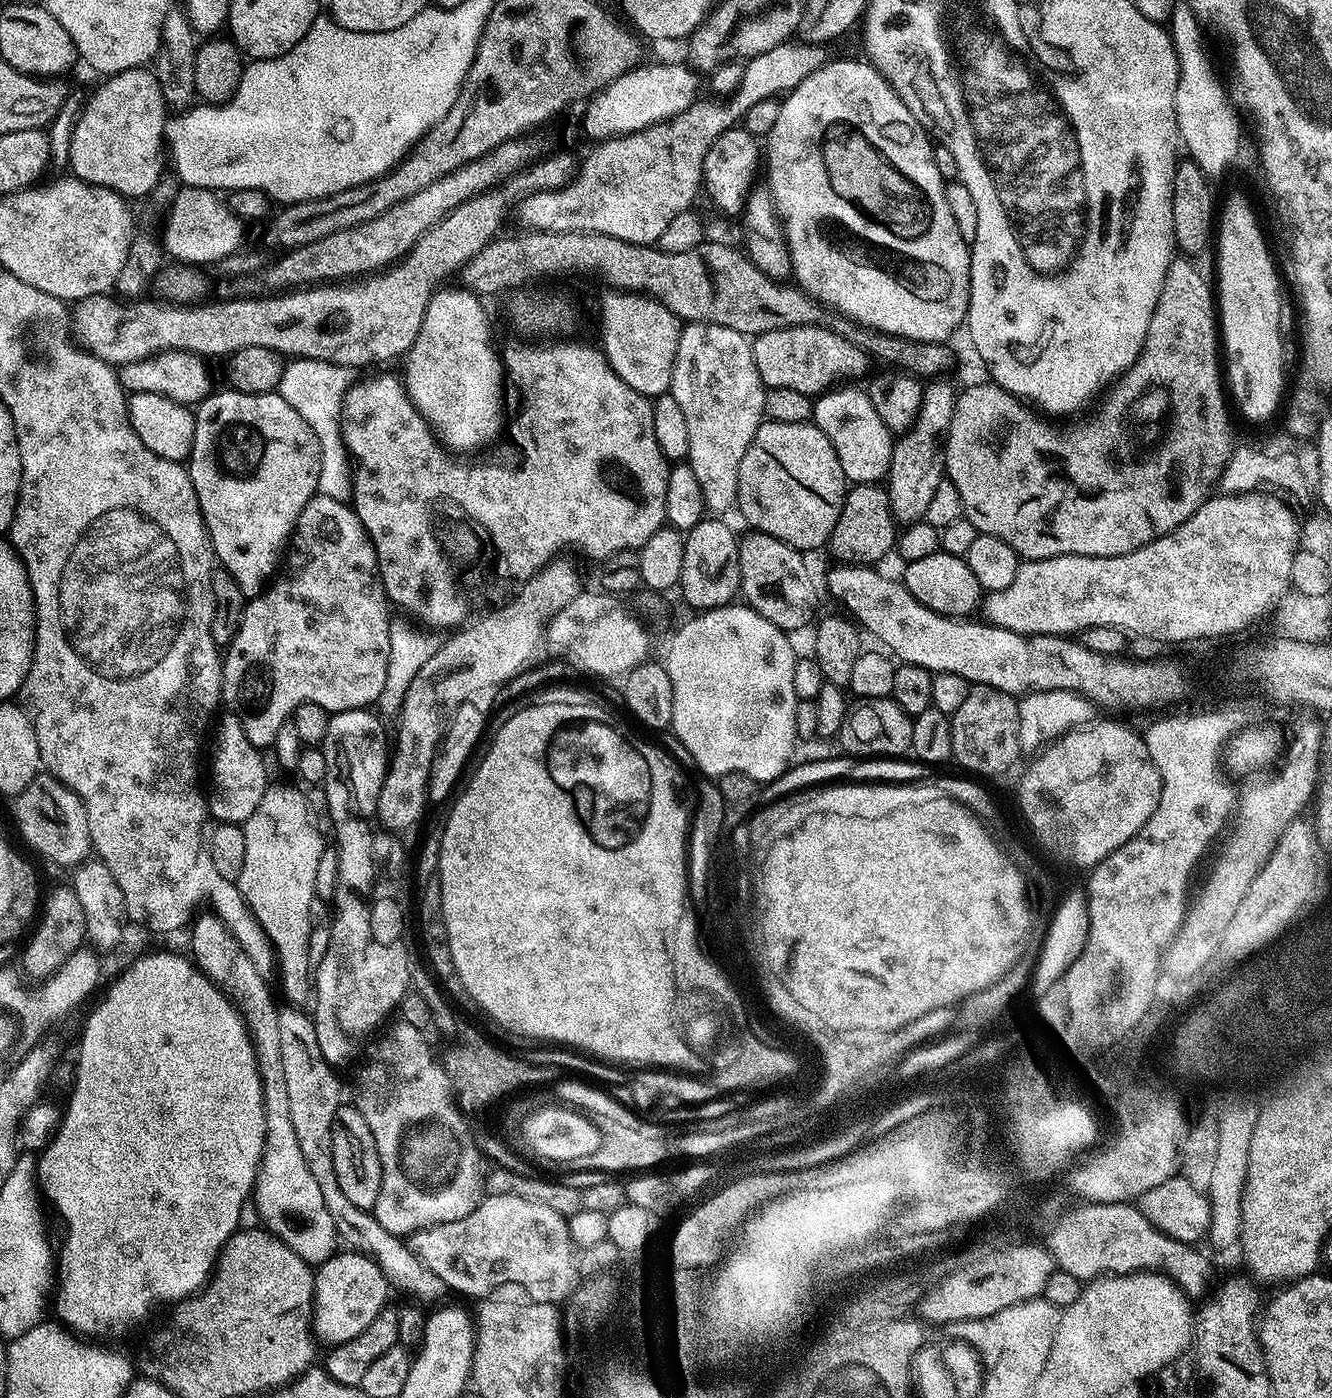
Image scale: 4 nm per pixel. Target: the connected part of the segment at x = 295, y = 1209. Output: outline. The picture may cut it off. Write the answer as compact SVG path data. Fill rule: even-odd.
M215 914L197 915L191 921L192 952L195 967L215 984L231 1001L244 1020L256 1052L256 1069L264 1092L264 1149L260 1154L260 1168L256 1171L254 1204L261 1216L263 1227L281 1240L309 1266L325 1264L338 1251L338 1237L334 1218L322 1202L322 1190L302 1158L294 1122L290 1122L290 1106L286 1094L286 1074L282 1074L282 1046L278 1039L278 1004L272 1001L269 981L257 970L254 962L238 946L232 932ZM337 1244L337 1245L336 1245Z

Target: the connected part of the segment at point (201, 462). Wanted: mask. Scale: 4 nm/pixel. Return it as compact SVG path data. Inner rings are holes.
M235 390L227 391L213 391L205 400L200 401L195 409L194 446L192 447L192 455L186 461L186 467L194 482L194 494L198 498L198 506L202 510L202 518L208 531L208 537L212 539L215 559L218 561L219 567L226 569L234 578L234 582L238 582L244 597L251 598L265 591L266 585L277 575L282 553L285 551L292 530L298 522L298 514L302 514L306 502L310 502L310 498L317 495L320 486L320 447L318 446L318 438L314 438L314 430L310 430L310 426L306 426L302 414L298 414L298 410L294 410L294 406L290 406L290 402L286 402L280 396L279 391L267 392L266 394L242 394Z

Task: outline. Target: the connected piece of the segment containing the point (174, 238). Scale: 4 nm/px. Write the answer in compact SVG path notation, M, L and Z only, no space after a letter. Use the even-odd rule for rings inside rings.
M184 186L177 191L167 209L168 225L164 228L164 236L162 235L165 253L173 261L193 266L212 266L242 248L245 243L245 225L228 209L227 203L216 196L219 195L210 188Z

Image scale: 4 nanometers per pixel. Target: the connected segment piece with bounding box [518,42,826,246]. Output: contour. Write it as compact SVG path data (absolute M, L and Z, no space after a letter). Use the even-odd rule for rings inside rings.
M785 42L774 46L774 50L766 50L766 54L758 54L753 56L751 60L744 64L744 77L742 82L736 87L735 92L722 104L721 99L716 98L716 101L704 100L704 98L697 99L695 104L688 107L687 112L681 116L674 116L670 120L665 120L662 124L651 124L649 128L643 128L637 132L625 132L622 136L614 136L610 140L606 140L595 145L596 148L584 161L579 161L578 171L574 178L569 179L563 187L555 188L552 191L533 192L531 195L526 195L519 201L520 206L520 220L528 230L535 230L537 232L597 232L598 234L610 234L614 238L622 238L631 244L647 244L649 246L655 245L659 241L662 230L666 230L666 226L670 226L670 222L674 222L674 218L678 218L678 214L689 211L693 207L692 203L696 200L696 195L702 192L702 181L704 178L704 159L710 150L710 146L714 146L714 142L718 142L718 138L728 128L735 128L743 121L744 115L750 110L750 106L754 106L754 102L762 102L763 100L770 100L779 97L781 94L787 94L792 89L797 88L799 84L804 81L811 72L818 70L826 63L825 49L823 47L801 42L801 44L792 44L793 42Z

